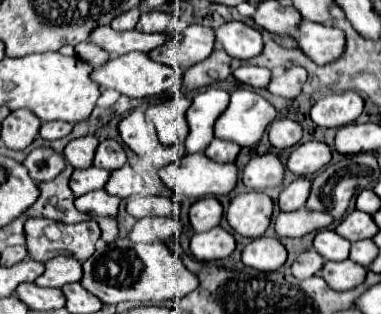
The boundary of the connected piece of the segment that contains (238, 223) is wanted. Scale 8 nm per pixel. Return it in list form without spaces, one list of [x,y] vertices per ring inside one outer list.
[[[245,192],[231,198],[227,210],[227,222],[237,234],[257,238],[265,234],[271,214],[273,214],[273,202],[267,194]]]

